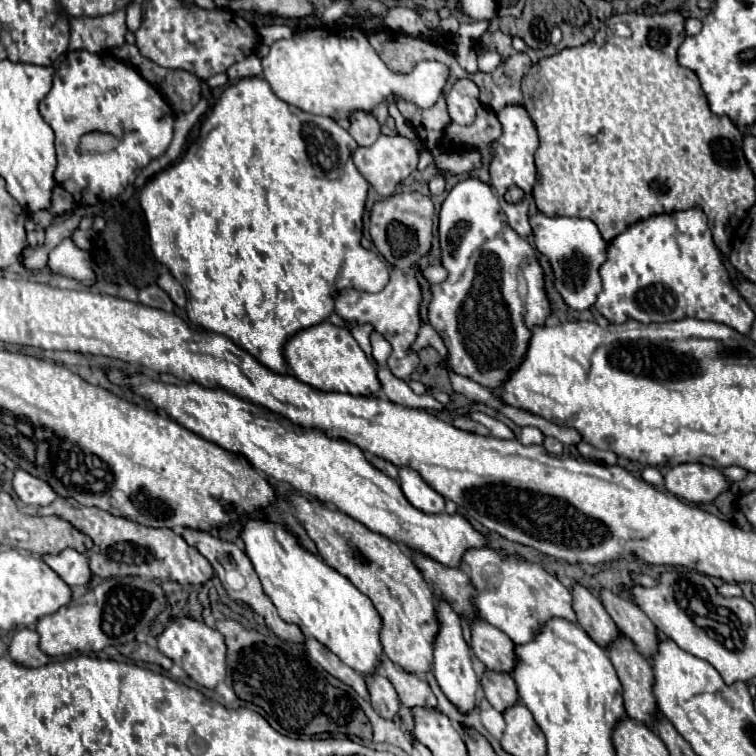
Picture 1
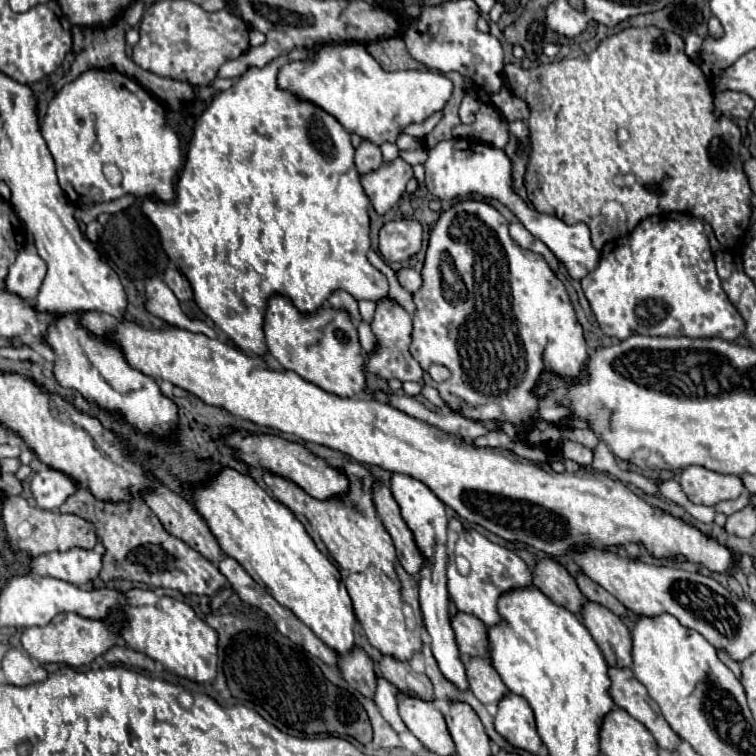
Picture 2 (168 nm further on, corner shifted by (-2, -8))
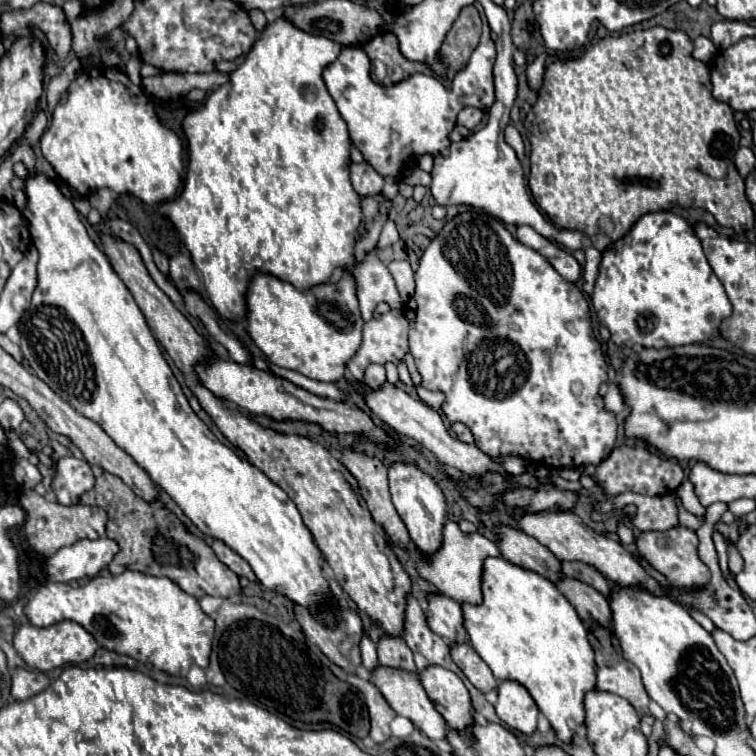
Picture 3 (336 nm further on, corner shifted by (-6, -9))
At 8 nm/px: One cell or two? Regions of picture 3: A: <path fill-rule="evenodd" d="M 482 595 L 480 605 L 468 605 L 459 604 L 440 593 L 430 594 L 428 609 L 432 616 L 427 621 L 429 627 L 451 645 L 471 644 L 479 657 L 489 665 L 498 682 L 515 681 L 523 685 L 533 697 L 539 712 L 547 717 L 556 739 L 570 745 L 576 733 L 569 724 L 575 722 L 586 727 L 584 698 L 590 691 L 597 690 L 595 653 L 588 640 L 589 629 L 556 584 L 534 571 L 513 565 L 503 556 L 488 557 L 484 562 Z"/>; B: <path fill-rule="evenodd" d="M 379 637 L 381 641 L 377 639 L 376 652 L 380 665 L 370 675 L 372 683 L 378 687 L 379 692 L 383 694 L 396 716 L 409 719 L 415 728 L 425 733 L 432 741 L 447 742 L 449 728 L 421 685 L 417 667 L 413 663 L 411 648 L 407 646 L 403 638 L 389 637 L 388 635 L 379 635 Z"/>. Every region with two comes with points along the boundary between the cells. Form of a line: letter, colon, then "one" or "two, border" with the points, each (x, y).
A: two, border (461, 604), (463, 627), (466, 630), (467, 639), (470, 643)
B: two, border (380, 665), (398, 668), (416, 672)

